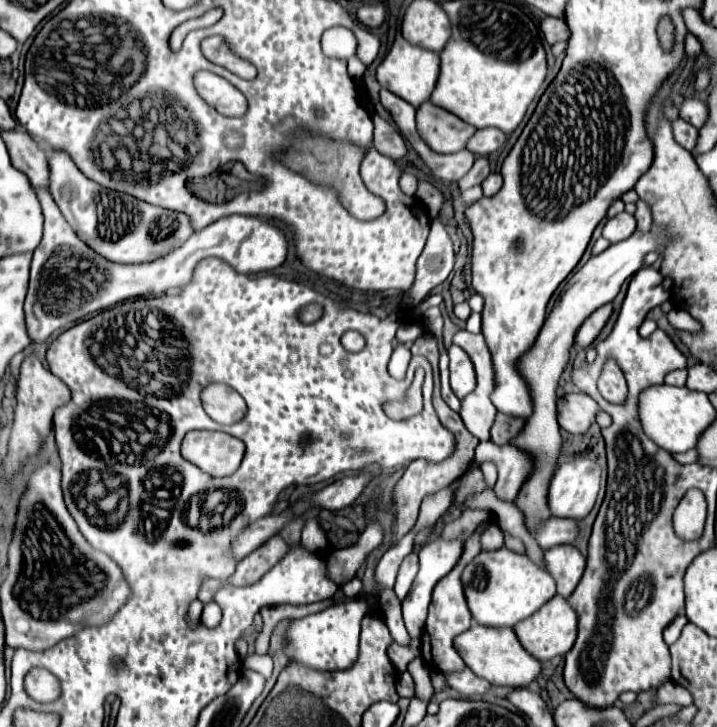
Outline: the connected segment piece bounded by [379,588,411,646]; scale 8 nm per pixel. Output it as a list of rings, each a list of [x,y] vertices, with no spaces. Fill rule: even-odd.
[[[379,588],[379,600],[381,600],[383,612],[385,612],[387,628],[393,634],[393,640],[397,644],[401,644],[401,646],[409,646],[411,638],[409,638],[409,634],[407,634],[407,630],[403,626],[403,620],[401,620],[401,602],[399,602],[399,598],[395,598],[393,590]]]

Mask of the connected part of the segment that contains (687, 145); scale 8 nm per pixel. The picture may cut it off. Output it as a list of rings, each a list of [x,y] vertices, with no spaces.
[[[675,118],[671,124],[673,124],[673,134],[675,134],[675,140],[679,142],[679,146],[683,146],[685,150],[691,152],[697,142],[697,130],[683,118]]]

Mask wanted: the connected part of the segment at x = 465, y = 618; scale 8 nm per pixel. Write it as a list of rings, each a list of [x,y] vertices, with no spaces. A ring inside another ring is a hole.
[[[483,522],[483,526],[479,526],[479,530],[475,530],[475,534],[471,534],[471,538],[467,538],[459,564],[447,576],[443,576],[437,582],[437,586],[433,590],[433,596],[431,596],[429,616],[427,616],[427,622],[425,622],[425,634],[423,634],[423,640],[421,640],[421,658],[423,658],[423,662],[427,662],[427,658],[429,658],[431,664],[443,674],[459,672],[465,666],[465,662],[461,660],[461,656],[453,648],[453,638],[471,628],[471,612],[467,608],[463,586],[461,586],[461,570],[467,566],[467,562],[471,562],[479,554],[479,534],[483,534],[483,530],[487,530],[489,524],[491,522]]]

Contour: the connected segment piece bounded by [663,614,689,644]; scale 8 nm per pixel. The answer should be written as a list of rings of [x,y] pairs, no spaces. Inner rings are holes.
[[[679,614],[669,626],[667,626],[667,630],[665,630],[665,642],[667,644],[673,644],[677,638],[679,638],[679,634],[681,634],[681,628],[687,624],[689,620],[687,620],[687,616],[685,614]]]

